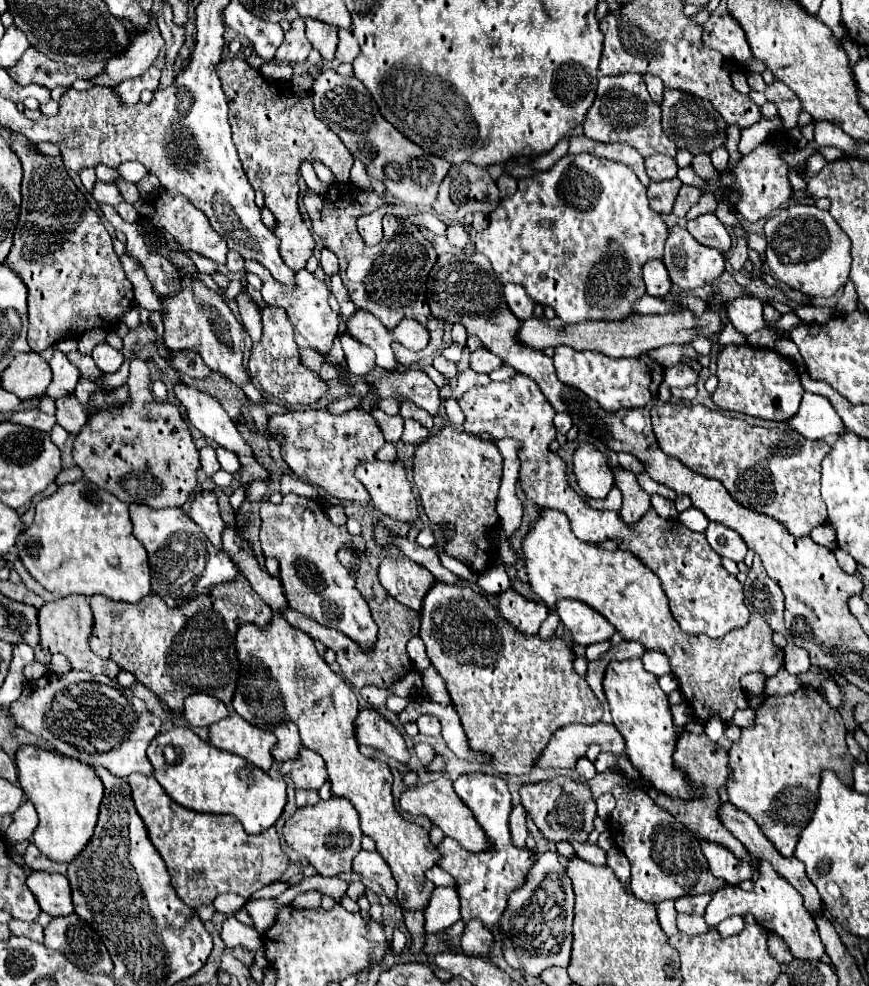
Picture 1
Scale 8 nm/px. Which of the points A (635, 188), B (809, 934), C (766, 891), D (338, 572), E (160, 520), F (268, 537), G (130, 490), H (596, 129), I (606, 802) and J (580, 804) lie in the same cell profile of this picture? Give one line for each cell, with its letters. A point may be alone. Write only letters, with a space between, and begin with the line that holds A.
A
B C
D F
E
G
H
I
J

